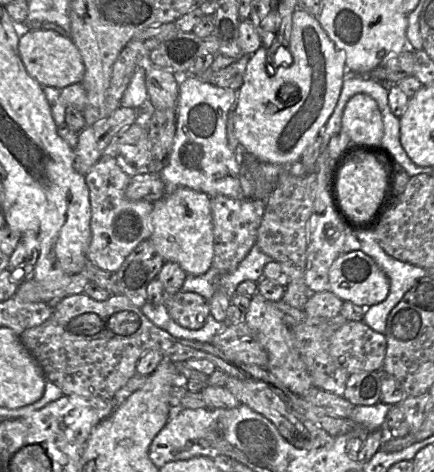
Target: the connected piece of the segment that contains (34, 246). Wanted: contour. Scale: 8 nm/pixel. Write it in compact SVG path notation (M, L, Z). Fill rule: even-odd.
M26 231L21 234L6 268L13 282L20 285L32 278L38 255L39 237L37 233L35 231Z

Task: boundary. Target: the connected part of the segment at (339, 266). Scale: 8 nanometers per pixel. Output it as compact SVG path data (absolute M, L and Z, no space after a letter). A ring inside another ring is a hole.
M362 251L340 254L328 273L329 290L342 301L368 308L389 293L389 279L373 258Z

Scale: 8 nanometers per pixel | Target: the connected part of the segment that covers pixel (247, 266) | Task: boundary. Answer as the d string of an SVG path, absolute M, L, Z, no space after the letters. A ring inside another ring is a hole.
M255 244L236 270L225 277L225 289L229 297L236 293L241 282L245 280L258 282L263 277L265 265L271 261L273 260Z

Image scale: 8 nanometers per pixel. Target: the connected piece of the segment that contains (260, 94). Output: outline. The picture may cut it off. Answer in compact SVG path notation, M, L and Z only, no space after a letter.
M299 8L293 13L286 47L293 57L290 66L282 64L271 70L265 47L251 55L234 112L242 154L272 165L300 160L331 116L347 71L345 51L335 45L317 18Z

